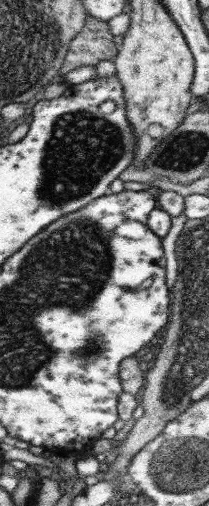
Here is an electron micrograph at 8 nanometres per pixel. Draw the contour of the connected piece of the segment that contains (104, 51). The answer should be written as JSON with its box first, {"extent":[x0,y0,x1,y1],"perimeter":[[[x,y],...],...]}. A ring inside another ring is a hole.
{"extent":[57,16,118,79],"perimeter":[[[86,16],[83,27],[68,43],[67,51],[58,69],[57,79],[81,65],[95,67],[101,59],[113,61],[118,50],[113,42],[113,36],[106,21]]]}

